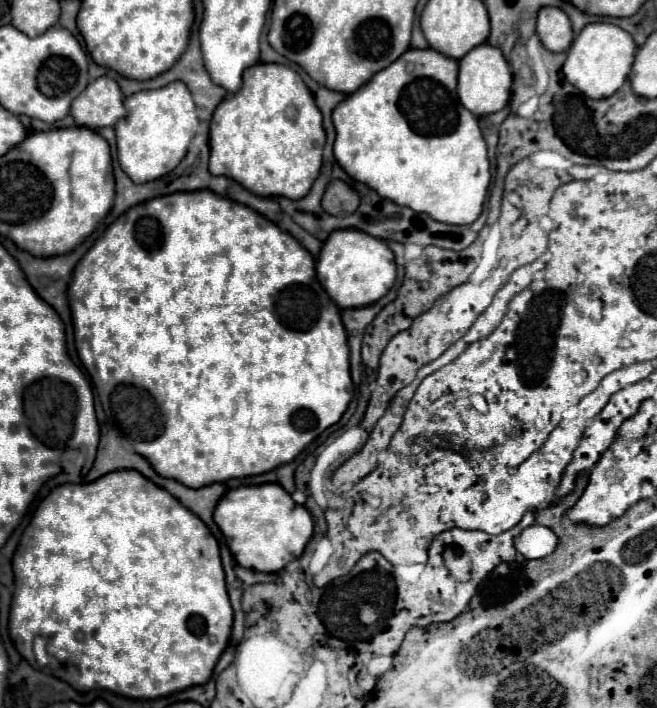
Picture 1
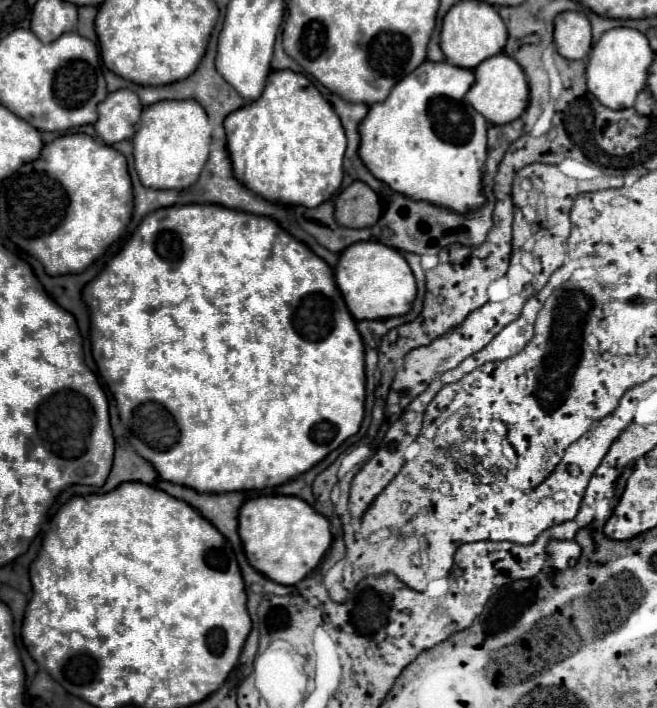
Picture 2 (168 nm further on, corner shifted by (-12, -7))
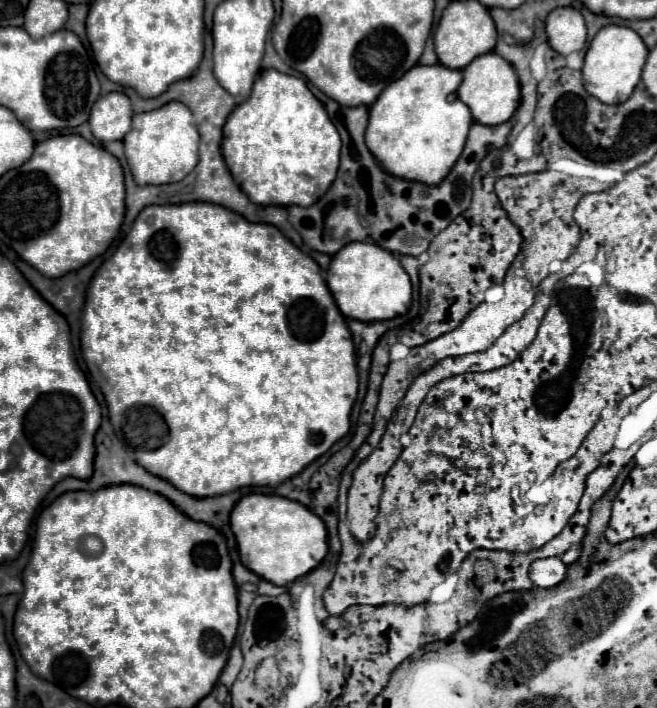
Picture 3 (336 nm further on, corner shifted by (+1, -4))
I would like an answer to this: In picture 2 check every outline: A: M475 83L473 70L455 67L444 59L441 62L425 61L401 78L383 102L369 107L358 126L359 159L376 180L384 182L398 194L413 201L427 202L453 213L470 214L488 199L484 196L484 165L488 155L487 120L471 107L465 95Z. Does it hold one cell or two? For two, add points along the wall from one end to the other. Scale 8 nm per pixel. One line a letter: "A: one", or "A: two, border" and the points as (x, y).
A: one

